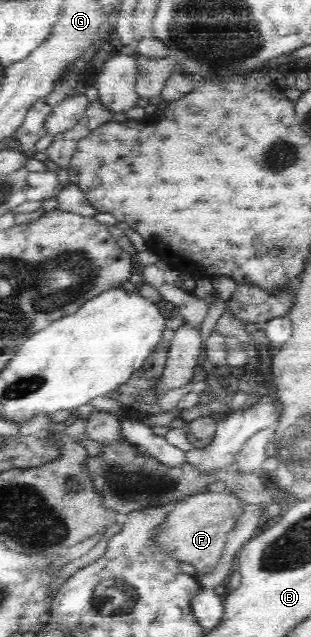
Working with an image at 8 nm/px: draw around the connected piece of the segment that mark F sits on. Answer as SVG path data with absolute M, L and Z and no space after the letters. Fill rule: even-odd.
M229 489L223 491L197 492L187 496L168 510L165 529L161 531L159 542L165 550L171 550L173 556L190 563L194 567L192 576L197 580L213 573L219 567L229 533L235 529L237 522L245 514L247 504L237 492Z

